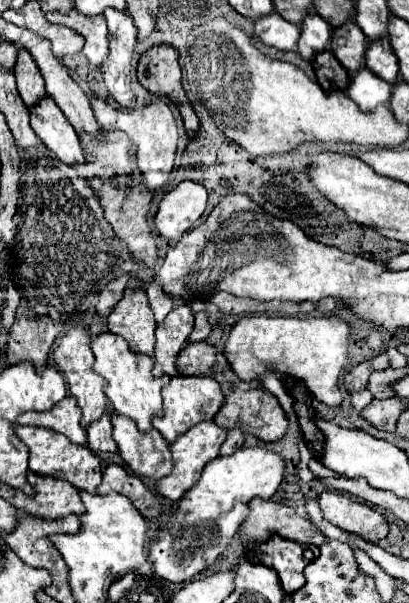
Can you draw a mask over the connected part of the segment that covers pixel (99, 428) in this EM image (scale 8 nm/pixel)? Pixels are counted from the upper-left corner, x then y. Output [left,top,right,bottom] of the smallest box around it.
[86,407,116,451]

